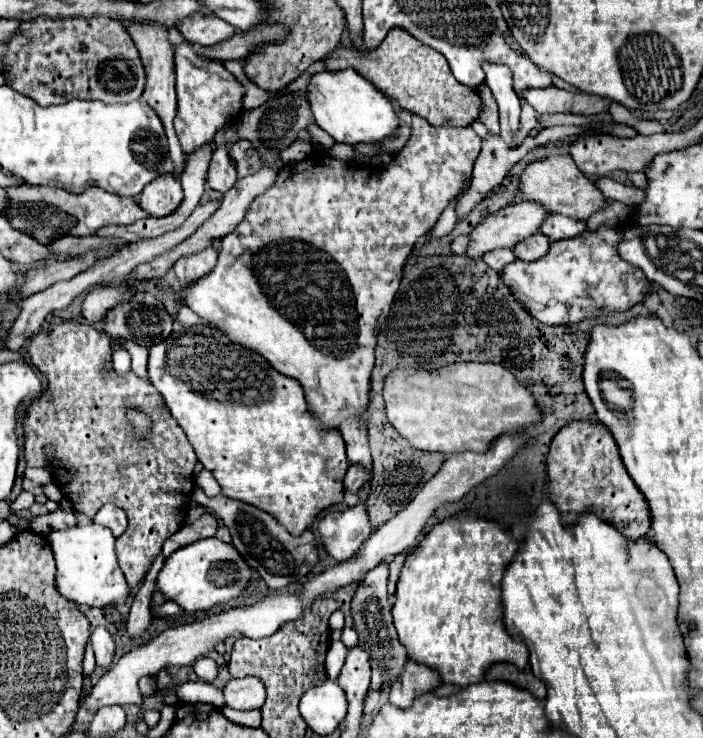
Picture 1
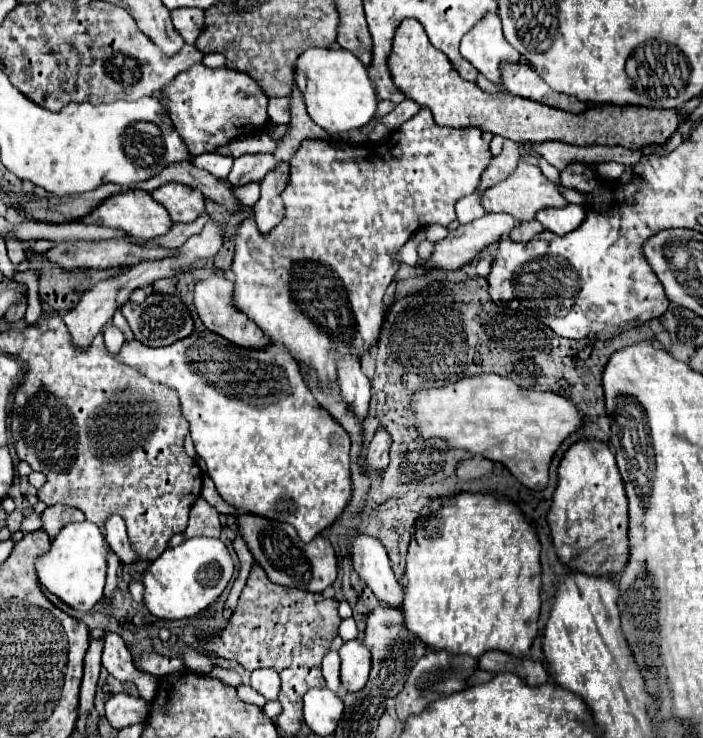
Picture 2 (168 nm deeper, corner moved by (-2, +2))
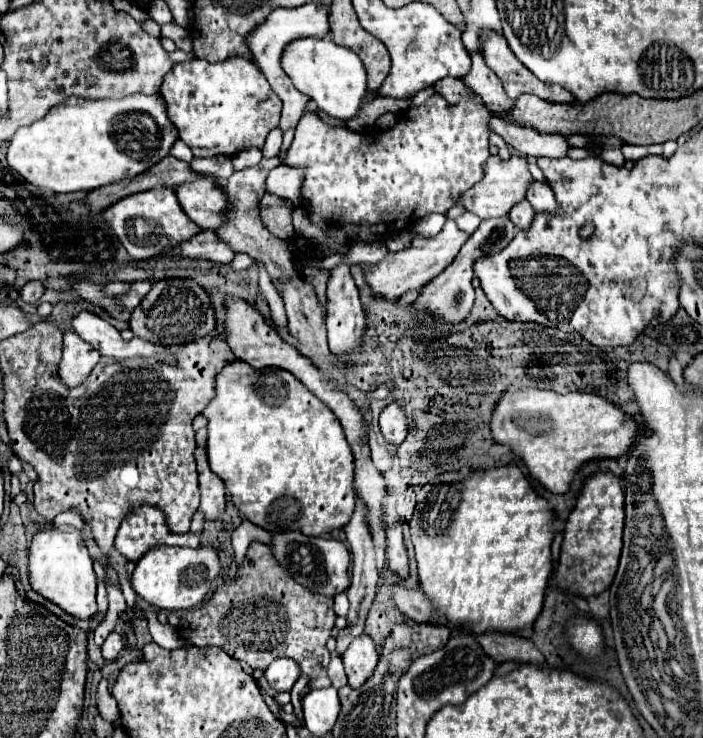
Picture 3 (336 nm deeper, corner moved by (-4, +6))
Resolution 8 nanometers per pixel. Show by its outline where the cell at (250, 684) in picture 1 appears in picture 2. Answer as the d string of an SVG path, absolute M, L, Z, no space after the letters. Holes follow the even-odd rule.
M266 668L252 670L250 688L260 692L266 700L276 700L278 690L280 690L280 678L278 678L278 674L274 670L266 670Z

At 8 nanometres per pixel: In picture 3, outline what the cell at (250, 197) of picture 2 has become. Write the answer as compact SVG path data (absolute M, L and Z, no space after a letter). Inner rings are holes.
M280 164L268 174L268 192L288 198L294 206L304 206L304 196L302 196L302 182L304 182L304 172L300 168L292 168L288 164Z

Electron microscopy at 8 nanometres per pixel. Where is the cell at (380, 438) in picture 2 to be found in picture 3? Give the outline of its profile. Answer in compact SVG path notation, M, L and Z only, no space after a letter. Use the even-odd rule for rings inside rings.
M390 402L382 414L380 414L380 430L386 438L386 442L398 446L406 434L408 434L408 422L406 422L406 414L404 408L398 402Z

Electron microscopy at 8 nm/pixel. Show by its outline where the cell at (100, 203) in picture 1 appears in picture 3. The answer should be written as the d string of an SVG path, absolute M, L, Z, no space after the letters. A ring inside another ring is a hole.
M158 186L134 196L126 196L104 210L104 218L134 260L154 258L200 232L200 228L182 210L173 187Z

